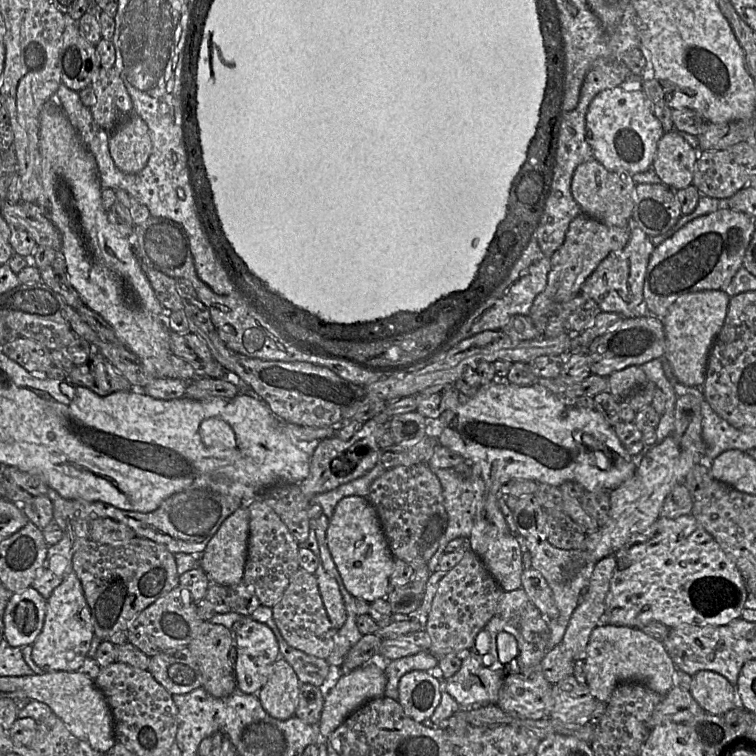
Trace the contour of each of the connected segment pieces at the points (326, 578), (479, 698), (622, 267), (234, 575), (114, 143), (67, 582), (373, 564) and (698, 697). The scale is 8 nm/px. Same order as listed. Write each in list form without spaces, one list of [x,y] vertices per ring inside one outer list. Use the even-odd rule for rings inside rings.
[[[321,564],[314,575],[317,578],[319,593],[329,620],[332,626],[339,630],[344,625],[347,614],[338,584],[335,578],[322,568]]]
[[[471,653],[462,655],[459,671],[448,679],[442,679],[442,688],[458,703],[460,708],[472,709],[496,704],[506,672],[484,667]]]
[[[630,224],[628,243],[601,261],[582,285],[580,294],[593,299],[601,312],[617,313],[623,317],[644,313],[643,286],[647,265],[654,248],[650,237],[637,225]]]
[[[243,503],[221,524],[204,552],[198,556],[199,566],[206,573],[211,584],[229,587],[242,581],[248,550],[249,520],[248,503]]]
[[[131,114],[110,132],[109,151],[116,167],[122,172],[137,174],[142,171],[152,151],[146,122],[137,114]]]
[[[71,571],[46,601],[43,628],[32,644],[32,659],[44,671],[78,671],[94,636],[91,612],[81,582]]]
[[[348,496],[338,502],[329,521],[326,540],[333,562],[348,593],[368,604],[379,598],[386,598],[395,558],[377,512],[366,497]]]
[[[701,670],[693,675],[689,691],[700,707],[713,715],[742,708],[735,686],[722,675],[710,670]]]

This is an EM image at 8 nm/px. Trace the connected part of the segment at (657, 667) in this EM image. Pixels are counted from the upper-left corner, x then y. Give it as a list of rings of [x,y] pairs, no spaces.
[[[599,624],[591,633],[582,655],[585,666],[587,687],[598,702],[607,703],[615,689],[622,682],[637,682],[664,697],[673,687],[676,666],[665,649],[662,641],[655,639],[638,628]]]

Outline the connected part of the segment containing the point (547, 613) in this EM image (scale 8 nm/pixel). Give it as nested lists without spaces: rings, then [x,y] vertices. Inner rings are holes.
[[[523,569],[522,588],[547,622],[558,617],[558,608],[552,590],[537,570]]]

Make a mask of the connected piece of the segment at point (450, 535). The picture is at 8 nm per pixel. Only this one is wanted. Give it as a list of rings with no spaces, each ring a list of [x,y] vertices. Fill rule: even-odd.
[[[434,469],[433,472],[441,483],[443,504],[448,514],[447,529],[435,552],[436,556],[442,556],[453,539],[469,539],[481,510],[485,483],[480,476],[462,477],[455,469]]]

